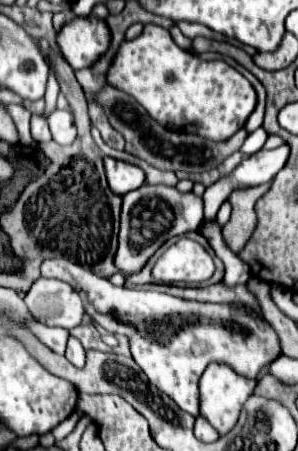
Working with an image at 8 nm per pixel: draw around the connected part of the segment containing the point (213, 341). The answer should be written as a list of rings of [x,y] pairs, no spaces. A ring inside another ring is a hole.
[[[48,259],[42,265],[42,277],[54,277],[70,283],[82,297],[86,313],[110,333],[122,333],[130,341],[134,361],[142,367],[150,383],[178,403],[190,415],[198,415],[200,391],[198,381],[210,363],[224,363],[238,375],[256,379],[264,365],[282,355],[276,329],[242,303],[200,303],[172,297],[158,291],[114,287],[108,279],[98,277],[90,269],[72,263],[68,259]],[[170,319],[194,319],[192,325],[176,329],[176,335],[168,335]],[[234,323],[234,329],[228,325]],[[262,323],[262,325],[260,325]]]

